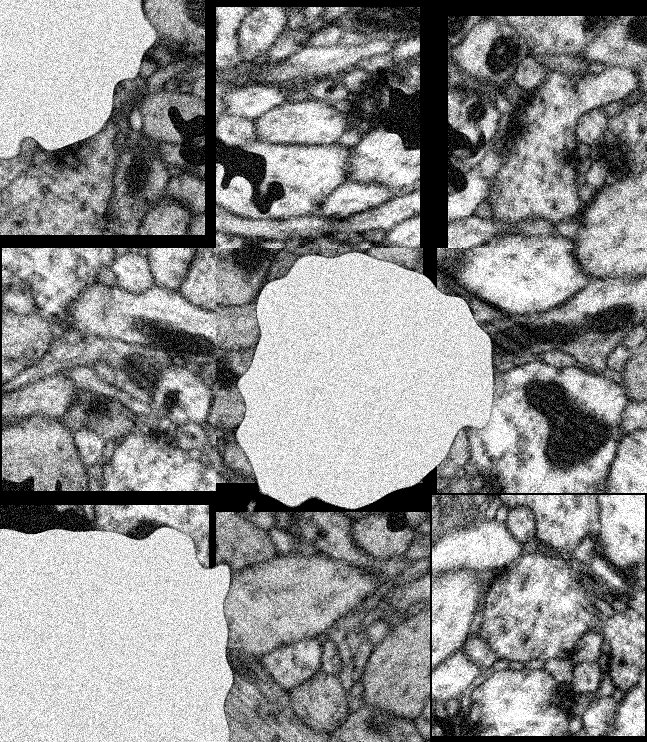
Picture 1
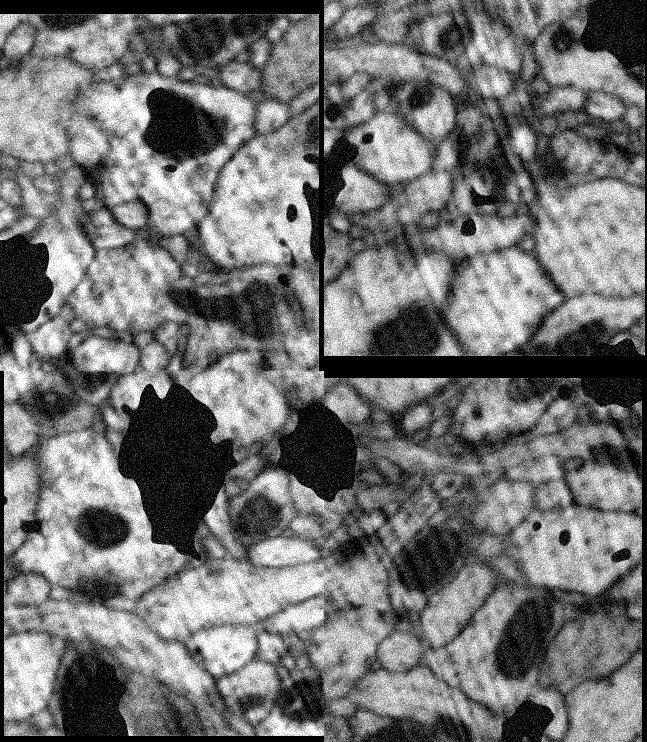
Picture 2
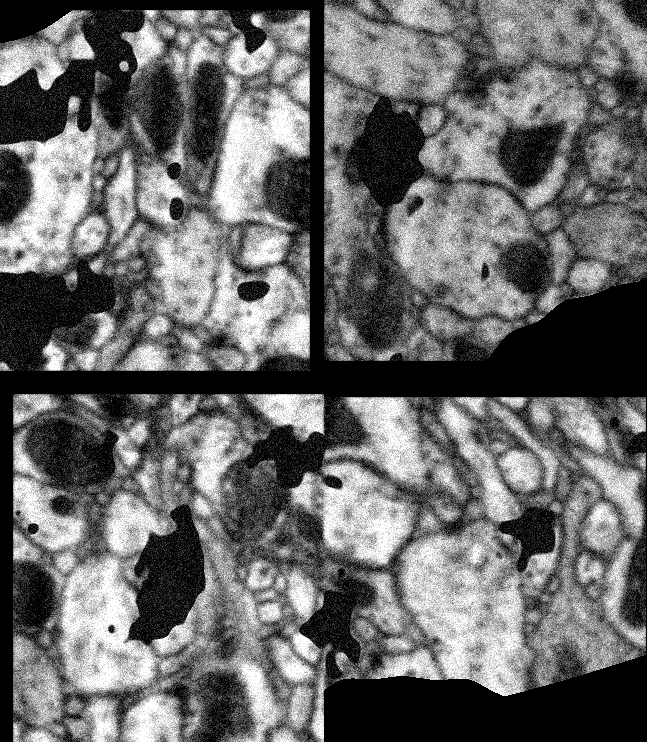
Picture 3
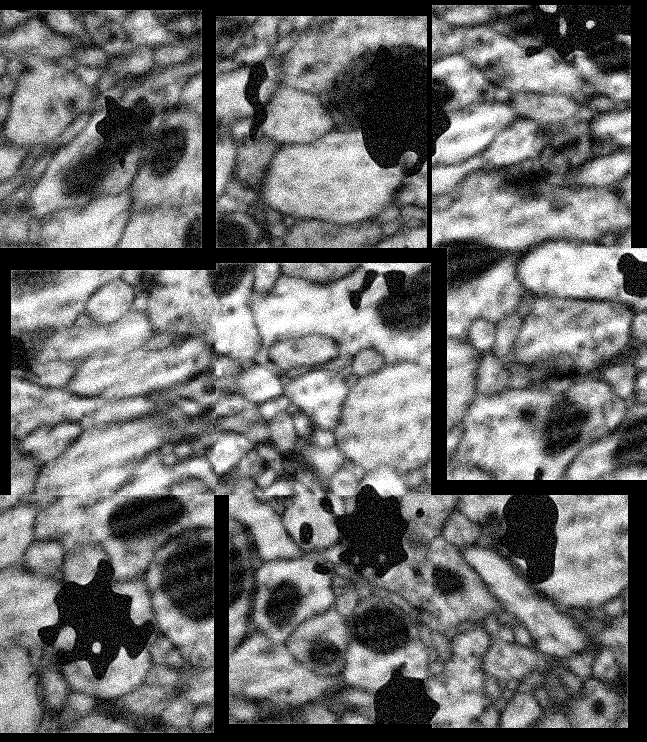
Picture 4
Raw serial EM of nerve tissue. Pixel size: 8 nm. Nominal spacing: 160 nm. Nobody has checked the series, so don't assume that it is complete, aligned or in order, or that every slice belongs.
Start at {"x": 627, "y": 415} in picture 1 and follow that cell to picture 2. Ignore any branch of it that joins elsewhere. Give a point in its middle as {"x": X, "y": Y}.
{"x": 272, "y": 115}

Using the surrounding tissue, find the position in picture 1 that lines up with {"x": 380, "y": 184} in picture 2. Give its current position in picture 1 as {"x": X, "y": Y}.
{"x": 408, "y": 182}

